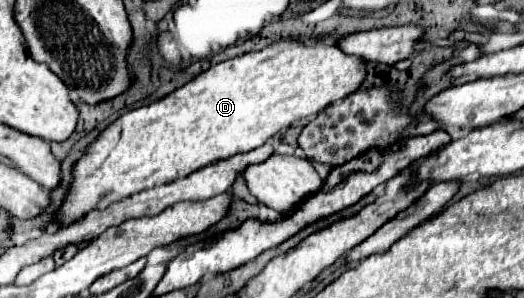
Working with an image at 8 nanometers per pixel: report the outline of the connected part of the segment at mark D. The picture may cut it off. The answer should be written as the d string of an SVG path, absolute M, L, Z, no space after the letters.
M330 36L324 42L276 42L260 52L236 56L208 68L164 98L122 114L92 140L82 158L72 166L68 194L52 216L52 224L64 228L82 220L90 210L104 210L104 206L112 206L124 198L130 198L132 194L184 178L186 174L192 174L214 160L254 150L270 136L290 128L294 122L312 118L328 104L346 98L350 92L358 90L366 70L362 60L346 56L336 48L336 38L338 36Z

